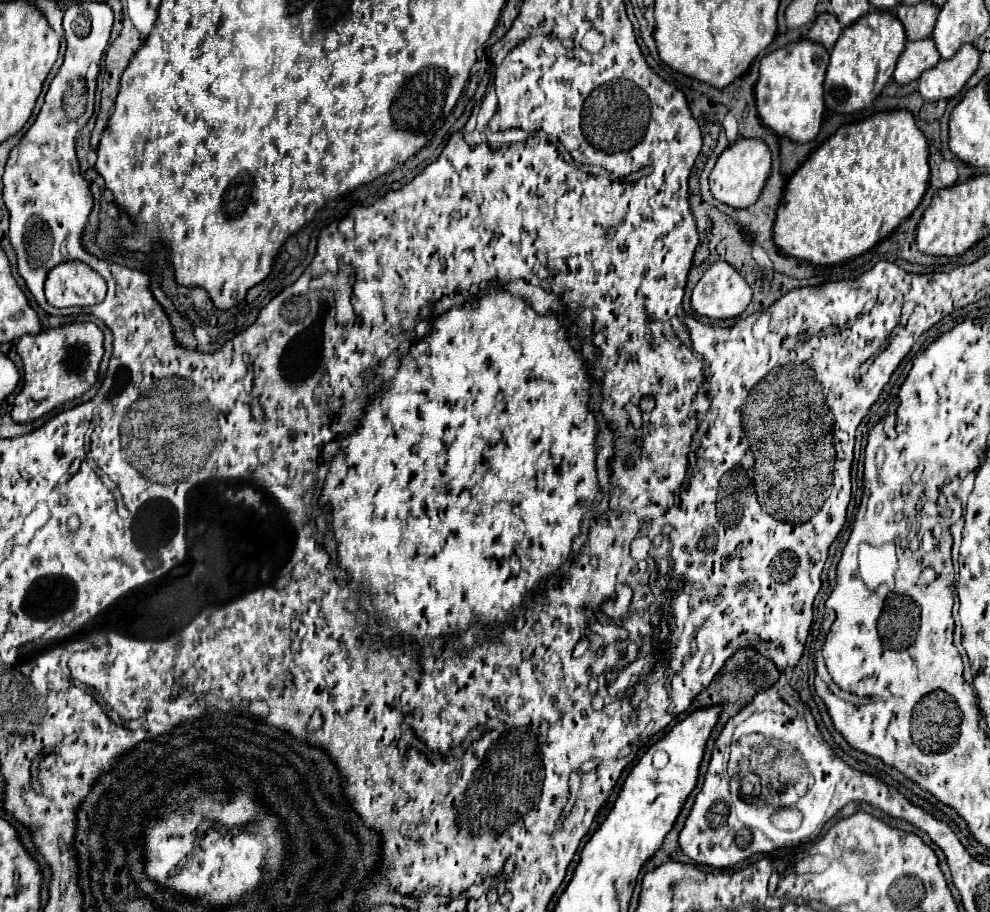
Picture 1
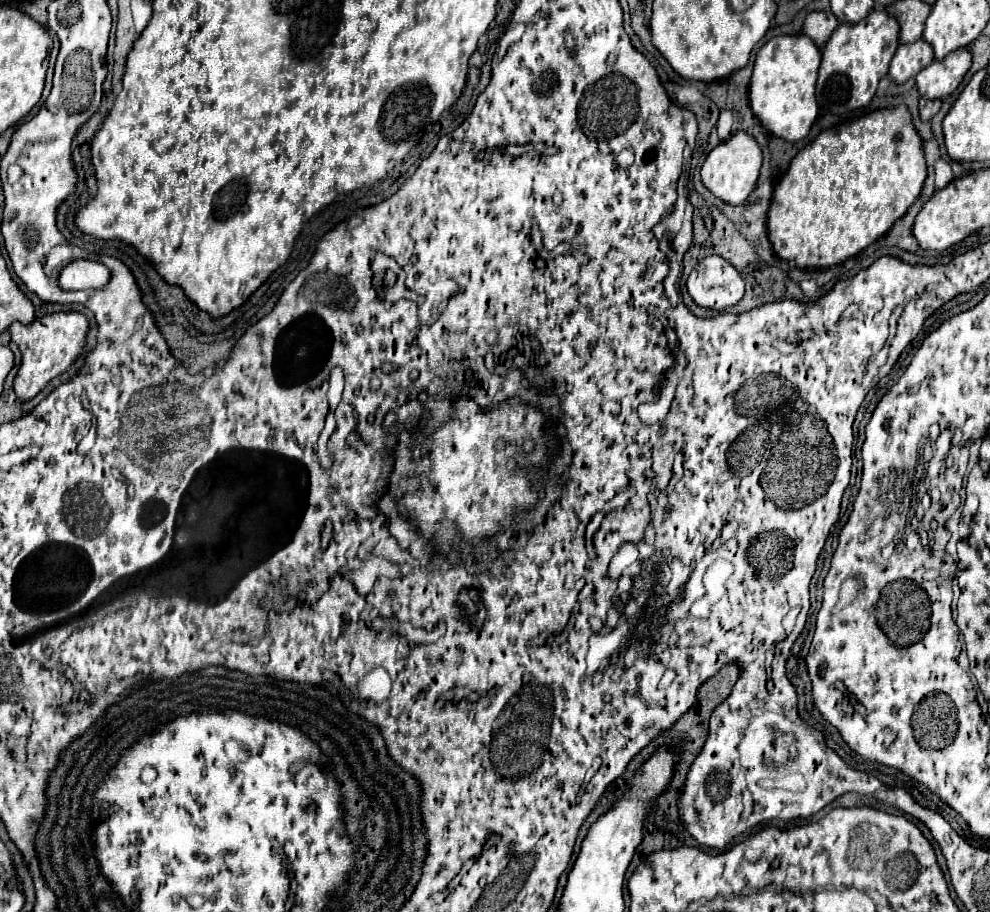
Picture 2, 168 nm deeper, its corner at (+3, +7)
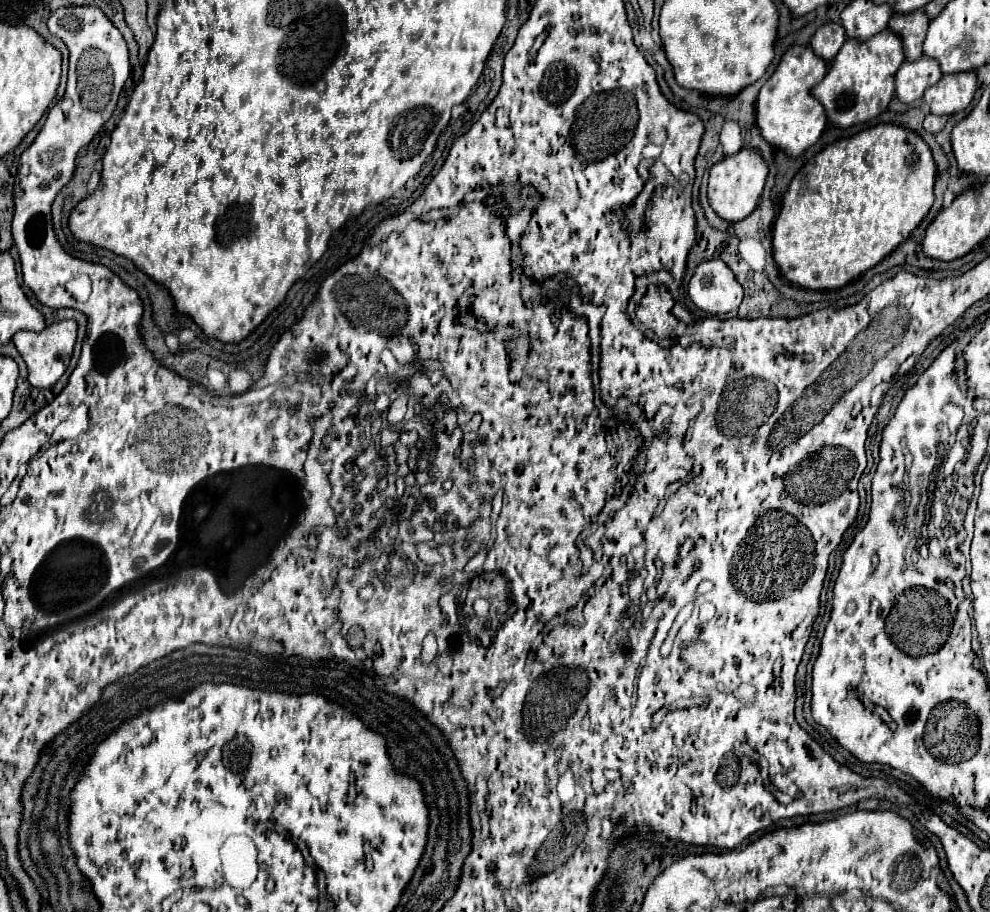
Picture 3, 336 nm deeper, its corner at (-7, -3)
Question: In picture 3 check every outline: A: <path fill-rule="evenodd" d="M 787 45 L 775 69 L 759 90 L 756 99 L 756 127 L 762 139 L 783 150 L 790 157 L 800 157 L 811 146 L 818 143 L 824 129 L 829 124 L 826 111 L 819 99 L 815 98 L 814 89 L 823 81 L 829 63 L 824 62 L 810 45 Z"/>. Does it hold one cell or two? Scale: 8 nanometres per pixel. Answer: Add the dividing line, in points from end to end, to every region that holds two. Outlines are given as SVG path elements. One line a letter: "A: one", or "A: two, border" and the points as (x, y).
A: one

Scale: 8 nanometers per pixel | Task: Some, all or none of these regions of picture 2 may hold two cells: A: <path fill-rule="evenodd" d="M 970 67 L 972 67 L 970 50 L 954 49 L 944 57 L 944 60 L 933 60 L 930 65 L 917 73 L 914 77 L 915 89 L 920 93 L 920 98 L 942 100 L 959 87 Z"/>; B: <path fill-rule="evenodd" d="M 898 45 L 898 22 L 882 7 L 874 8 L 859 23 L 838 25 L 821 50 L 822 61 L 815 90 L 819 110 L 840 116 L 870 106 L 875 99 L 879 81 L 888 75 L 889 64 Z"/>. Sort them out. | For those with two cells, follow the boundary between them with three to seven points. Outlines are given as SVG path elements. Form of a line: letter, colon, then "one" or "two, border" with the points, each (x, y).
A: one
B: one

